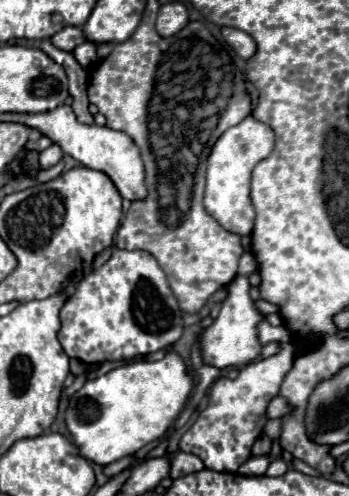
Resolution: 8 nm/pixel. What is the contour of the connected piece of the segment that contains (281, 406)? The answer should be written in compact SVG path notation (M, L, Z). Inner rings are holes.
M274 397L268 405L268 417L270 419L278 419L278 417L286 417L288 413L292 413L292 405L288 405L288 401L284 397Z

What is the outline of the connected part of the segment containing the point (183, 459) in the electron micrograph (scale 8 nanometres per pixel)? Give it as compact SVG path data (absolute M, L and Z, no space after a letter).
M176 453L172 463L170 463L170 477L176 479L176 477L182 477L182 475L188 475L188 473L194 473L194 471L200 471L204 469L204 463L192 455L192 453Z

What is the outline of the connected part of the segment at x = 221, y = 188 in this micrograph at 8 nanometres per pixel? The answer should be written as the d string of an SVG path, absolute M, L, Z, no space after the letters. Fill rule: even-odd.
M248 115L238 125L226 129L220 135L220 141L212 147L206 167L206 191L204 191L204 207L216 217L216 221L230 233L250 235L254 229L254 207L250 201L250 175L256 163L266 159L274 149L274 131Z

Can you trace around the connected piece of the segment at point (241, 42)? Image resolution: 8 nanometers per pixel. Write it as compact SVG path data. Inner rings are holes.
M222 27L222 37L226 39L226 43L242 57L242 59L250 59L254 53L256 53L256 41L240 31L240 29L234 29L234 27Z

